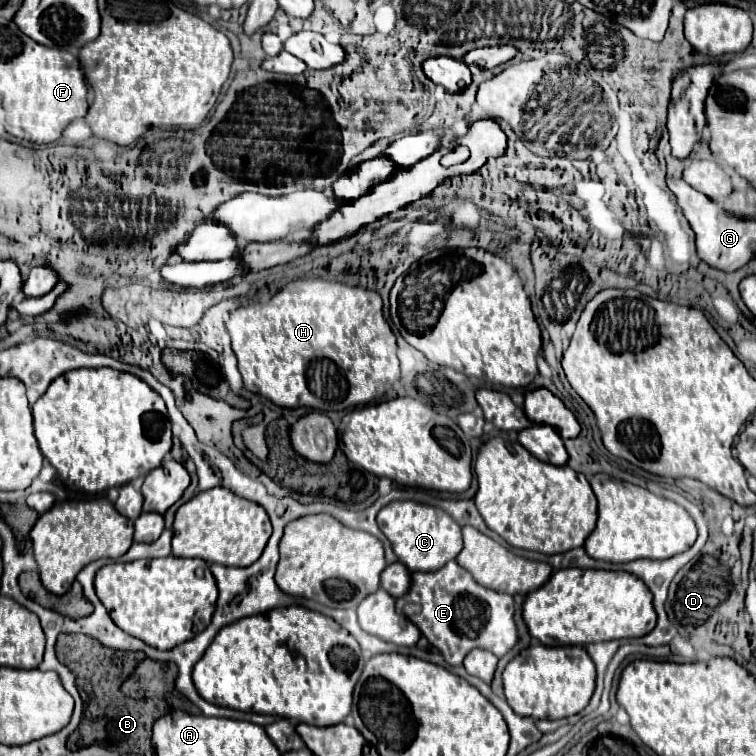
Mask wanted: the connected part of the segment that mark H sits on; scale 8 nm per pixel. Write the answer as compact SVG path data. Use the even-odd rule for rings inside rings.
M299 279L287 283L267 303L235 309L225 325L233 341L233 353L237 355L245 389L267 397L279 407L343 411L381 399L399 379L397 343L383 317L377 291L325 279Z

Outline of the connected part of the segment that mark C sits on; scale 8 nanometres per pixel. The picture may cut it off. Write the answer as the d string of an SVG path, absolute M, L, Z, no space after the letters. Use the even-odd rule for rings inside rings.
M393 501L377 515L377 525L391 541L395 555L409 571L437 571L463 549L461 527L439 507L417 501Z

